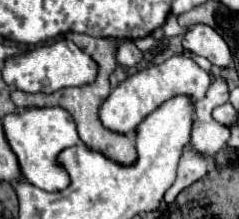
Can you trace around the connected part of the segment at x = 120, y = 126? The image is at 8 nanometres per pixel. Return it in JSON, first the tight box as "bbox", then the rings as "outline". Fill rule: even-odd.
{"bbox":[99,55,211,137],"outline":[[[173,55],[167,61],[163,61],[161,65],[153,65],[149,69],[139,71],[131,79],[123,81],[117,89],[113,89],[99,111],[99,119],[101,119],[103,127],[109,131],[115,131],[115,133],[121,133],[127,137],[135,137],[139,123],[149,113],[153,113],[159,105],[163,105],[167,99],[173,99],[177,95],[187,95],[191,99],[191,103],[195,105],[197,101],[201,101],[205,97],[209,85],[211,85],[209,73],[203,71],[193,59],[189,59],[185,55]]]}

